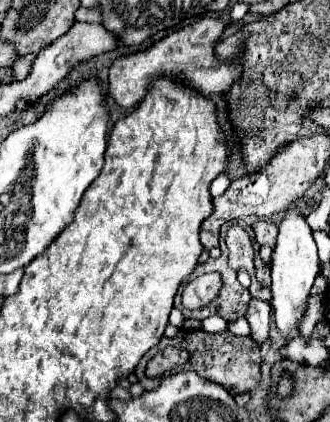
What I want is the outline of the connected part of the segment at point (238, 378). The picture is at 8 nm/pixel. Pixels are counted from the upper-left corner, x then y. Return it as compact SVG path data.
M181 328L175 338L163 338L159 342L159 348L165 348L169 344L173 344L177 348L187 348L191 352L189 368L195 370L199 376L225 386L225 390L229 390L229 394L233 394L233 396L243 394L243 392L251 392L261 380L261 372L259 372L261 352L259 352L257 342L253 342L249 336L243 336L243 338L233 336L229 330L219 332L219 334L211 334L205 330Z

